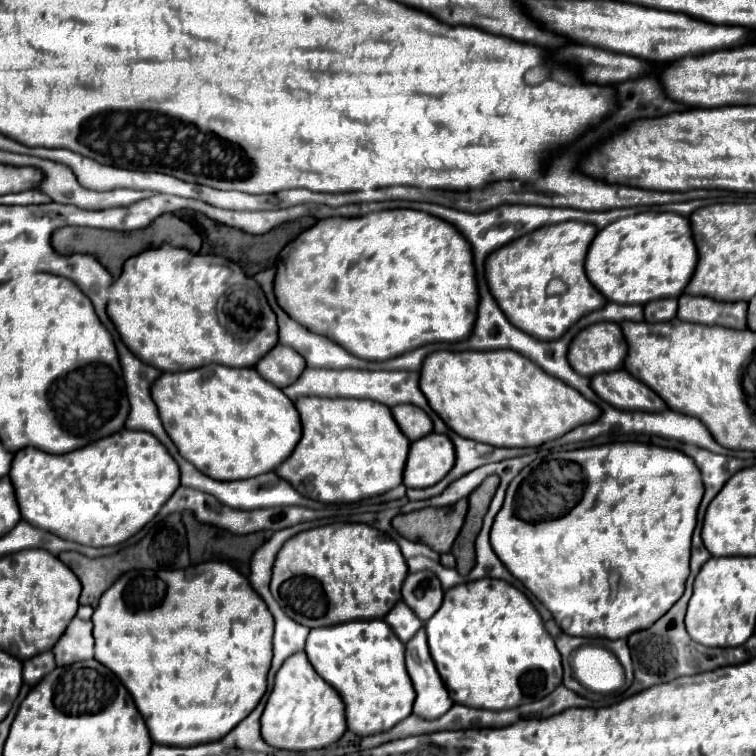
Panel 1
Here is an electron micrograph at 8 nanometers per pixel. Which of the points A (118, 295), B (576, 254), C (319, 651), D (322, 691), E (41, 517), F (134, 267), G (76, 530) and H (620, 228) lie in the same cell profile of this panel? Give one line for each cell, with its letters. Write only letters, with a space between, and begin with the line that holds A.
A F
B
C
D
E G
H

